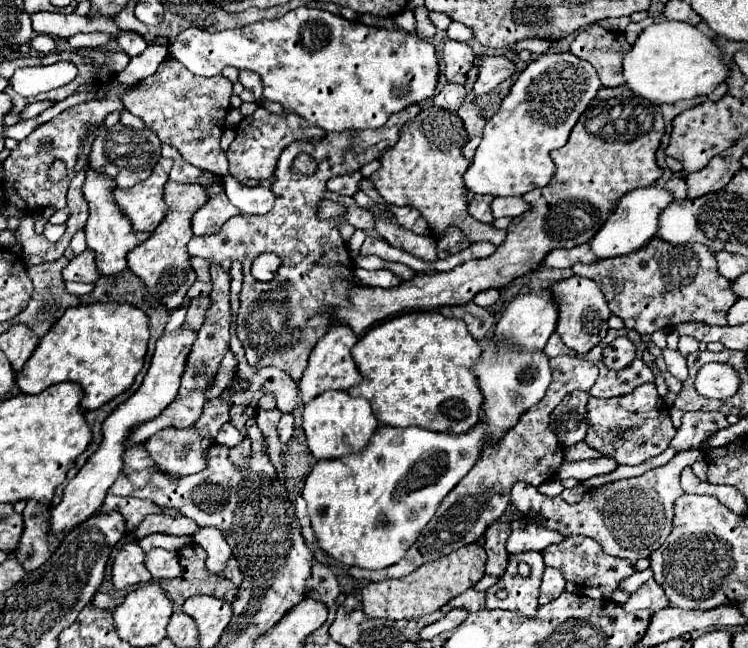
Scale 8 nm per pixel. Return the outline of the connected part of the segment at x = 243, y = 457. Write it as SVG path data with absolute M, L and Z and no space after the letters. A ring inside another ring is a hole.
M244 438L244 442L232 450L230 458L234 464L244 464L244 462L248 462L248 456L250 456L250 442L248 442L248 438Z

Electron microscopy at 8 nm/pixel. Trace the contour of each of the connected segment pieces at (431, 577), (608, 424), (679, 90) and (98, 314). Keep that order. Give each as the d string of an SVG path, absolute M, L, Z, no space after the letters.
M474 542L464 548L454 550L452 554L446 554L438 560L432 560L432 562L420 566L416 572L412 572L404 578L368 584L362 590L364 612L370 618L390 618L390 620L402 620L402 618L410 620L410 618L418 618L418 616L436 612L446 602L450 602L464 590L472 588L484 576L484 562L486 562L486 550Z
M654 384L638 386L632 394L616 398L590 398L588 402L588 432L586 444L604 456L614 458L618 464L636 466L662 454L676 434L670 420L670 410L664 398L658 396Z
M660 22L644 28L644 32L638 36L632 50L624 58L624 76L630 90L650 102L660 102L660 104L688 100L696 96L708 96L716 90L718 84L728 80L728 70L730 68L724 64L724 56L714 44L714 40L702 34L696 26L686 22Z
M128 302L80 304L68 308L40 340L22 372L16 374L16 384L24 394L38 394L58 382L78 382L84 390L82 408L96 410L134 384L134 378L144 366L148 340L148 316L140 308Z

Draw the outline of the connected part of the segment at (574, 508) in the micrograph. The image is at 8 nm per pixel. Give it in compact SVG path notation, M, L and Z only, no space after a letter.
M686 450L686 452L678 452L668 464L658 466L648 470L642 476L636 478L626 478L626 480L616 480L598 488L590 488L584 492L584 498L578 504L566 504L560 496L558 498L548 498L544 494L540 494L534 486L528 486L528 482L516 482L512 488L512 506L518 508L520 514L524 516L534 516L534 514L542 514L542 526L550 528L550 520L554 524L554 530L560 534L582 534L588 538L594 538L602 550L610 556L618 556L618 558L628 558L628 560L638 560L638 558L648 558L654 550L658 550L664 540L668 538L670 530L672 530L672 520L674 520L674 502L676 498L680 498L684 494L684 490L680 488L680 472L688 466L694 464L696 460L702 460L704 452L702 450Z

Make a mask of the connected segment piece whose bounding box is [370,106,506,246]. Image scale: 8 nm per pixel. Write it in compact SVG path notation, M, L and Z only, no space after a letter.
M436 106L426 108L402 128L400 140L394 148L384 152L380 158L382 166L370 176L370 182L388 204L412 206L420 210L428 220L430 230L436 230L430 232L434 240L440 238L448 228L456 226L470 242L488 240L500 246L506 238L506 230L498 230L492 224L482 224L468 214L468 190L462 180L470 164L470 160L466 160L462 154L466 144L468 134L456 112L440 110Z

